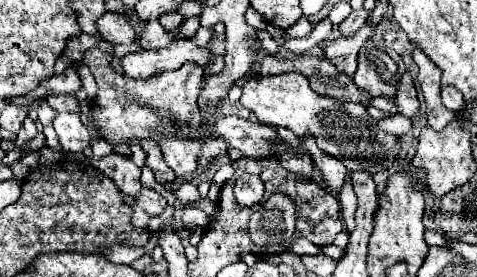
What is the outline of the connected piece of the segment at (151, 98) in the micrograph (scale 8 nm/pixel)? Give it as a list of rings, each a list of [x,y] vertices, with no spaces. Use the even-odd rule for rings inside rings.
[[[100,41],[96,47],[90,47],[85,51],[82,62],[86,63],[98,83],[98,95],[90,101],[90,115],[96,123],[96,127],[102,131],[102,139],[108,143],[132,143],[136,141],[144,153],[146,153],[146,165],[154,171],[156,181],[166,185],[174,181],[174,171],[164,163],[160,143],[152,141],[152,131],[162,133],[162,137],[180,137],[180,139],[194,139],[198,133],[198,127],[204,119],[200,107],[198,107],[198,93],[204,81],[204,69],[198,65],[182,65],[176,71],[164,71],[162,75],[148,77],[148,79],[130,79],[126,75],[120,75],[112,71],[110,61],[114,58],[111,52],[114,45],[106,41]],[[178,123],[186,123],[192,131],[184,133],[178,127]]]

